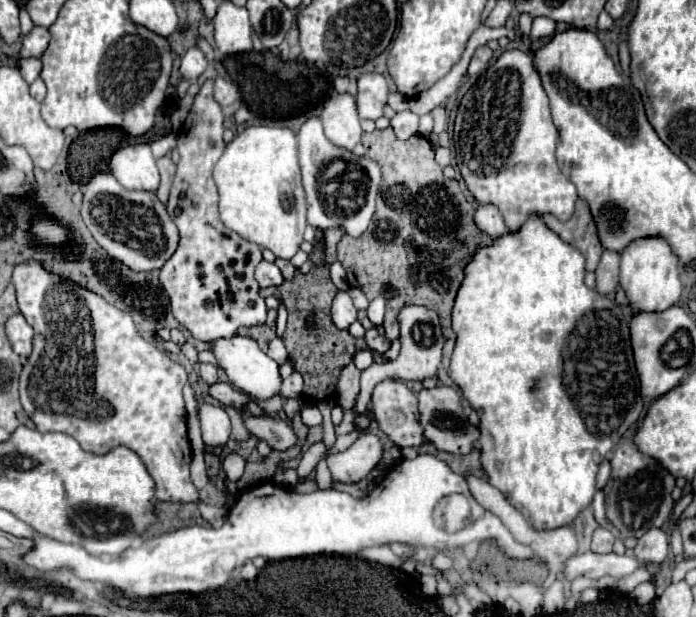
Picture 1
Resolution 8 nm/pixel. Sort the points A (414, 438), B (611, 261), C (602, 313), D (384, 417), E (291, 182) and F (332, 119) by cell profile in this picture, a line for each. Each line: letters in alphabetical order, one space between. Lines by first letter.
A D
B
C
E
F

